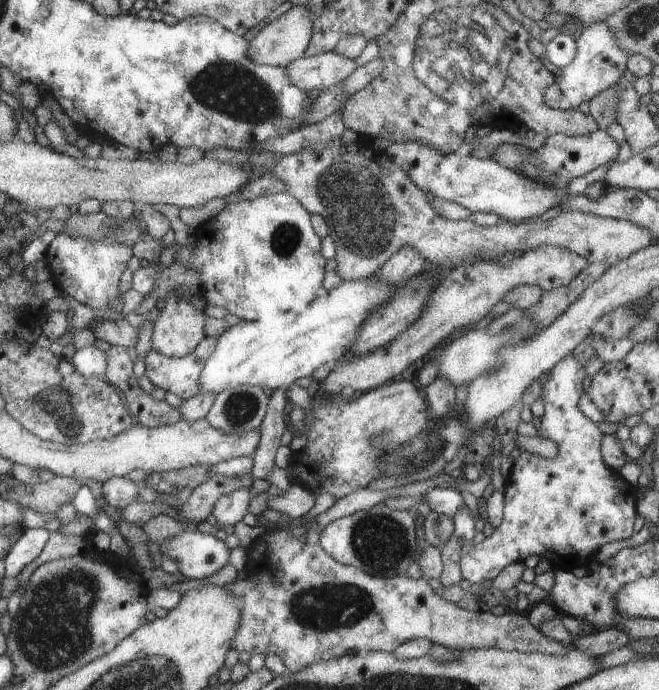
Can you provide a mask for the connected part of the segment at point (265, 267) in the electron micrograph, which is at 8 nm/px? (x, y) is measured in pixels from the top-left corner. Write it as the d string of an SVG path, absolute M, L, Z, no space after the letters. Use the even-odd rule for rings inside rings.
M273 193L263 195L251 200L240 200L235 203L227 203L212 219L204 222L202 226L192 233L194 244L191 248L185 246L177 246L177 256L175 262L181 263L185 266L193 268L201 276L201 297L204 298L206 304L222 306L227 309L229 315L235 315L241 321L256 321L259 322L263 319L270 319L278 313L303 312L309 310L309 306L313 306L313 299L317 296L323 296L325 291L321 288L321 280L325 274L325 259L320 253L320 237L313 230L311 223L311 214L305 207L296 199L292 194Z

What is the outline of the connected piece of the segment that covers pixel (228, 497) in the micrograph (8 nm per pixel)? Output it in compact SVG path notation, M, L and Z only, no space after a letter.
M235 489L229 494L224 494L213 505L212 515L217 522L217 527L222 528L224 524L235 524L247 513L247 507L251 500L248 489Z

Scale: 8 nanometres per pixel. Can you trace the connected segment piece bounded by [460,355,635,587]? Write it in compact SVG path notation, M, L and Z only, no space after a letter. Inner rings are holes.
M573 355L563 357L553 365L542 380L540 399L544 411L540 416L540 424L536 428L536 437L549 439L557 445L557 454L553 458L543 458L535 453L520 451L512 462L509 474L504 480L502 491L502 521L493 529L490 536L460 556L460 575L462 579L476 585L488 584L507 565L523 563L527 556L537 554L562 571L571 571L583 566L587 568L589 560L597 552L599 546L614 540L625 540L632 536L633 518L635 518L634 486L619 478L619 472L609 467L599 454L601 432L594 422L587 418L578 407L579 397L583 396L584 366L577 362Z

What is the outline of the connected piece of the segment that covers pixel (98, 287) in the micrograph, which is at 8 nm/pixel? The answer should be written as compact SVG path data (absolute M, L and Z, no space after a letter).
M65 233L55 234L51 243L46 246L47 250L51 250L51 254L47 252L47 260L49 264L55 264L55 284L65 292L65 296L77 300L89 306L89 308L109 308L109 301L115 297L121 299L119 294L119 276L121 272L127 268L127 261L132 257L132 246L115 242L109 237L103 237L97 240L87 240L86 238Z

